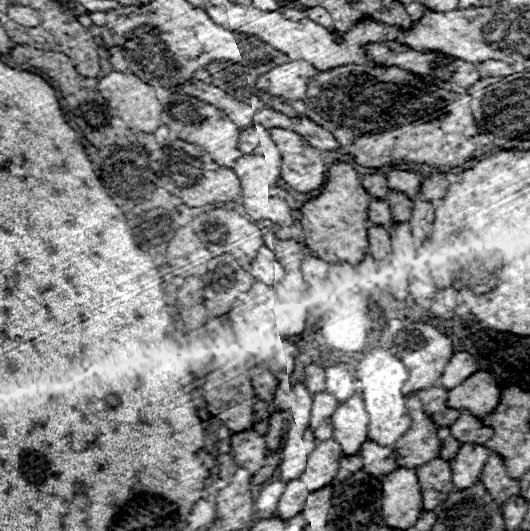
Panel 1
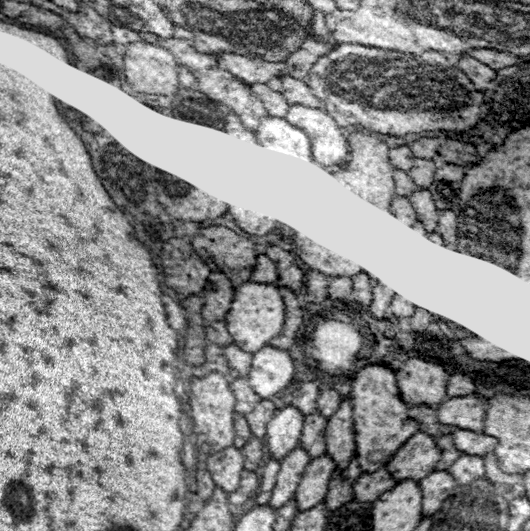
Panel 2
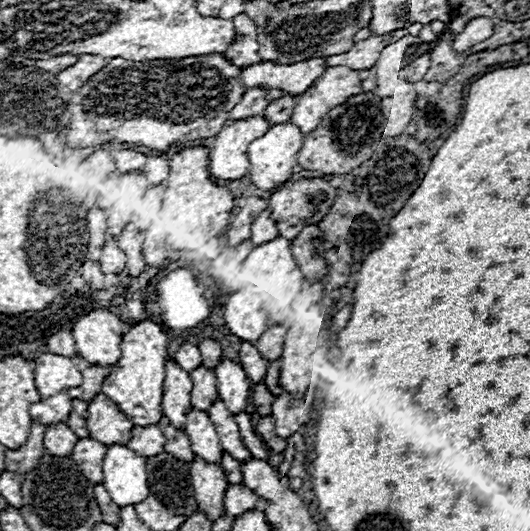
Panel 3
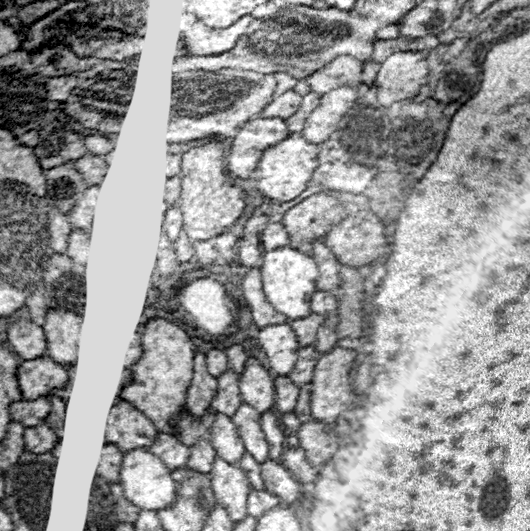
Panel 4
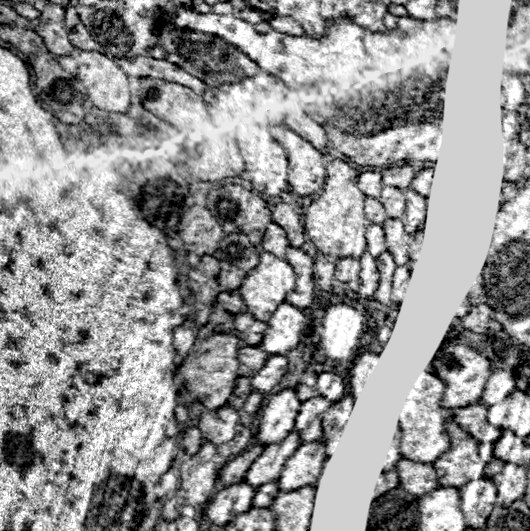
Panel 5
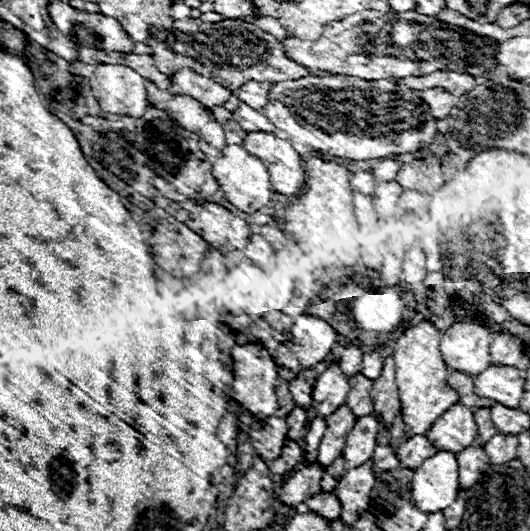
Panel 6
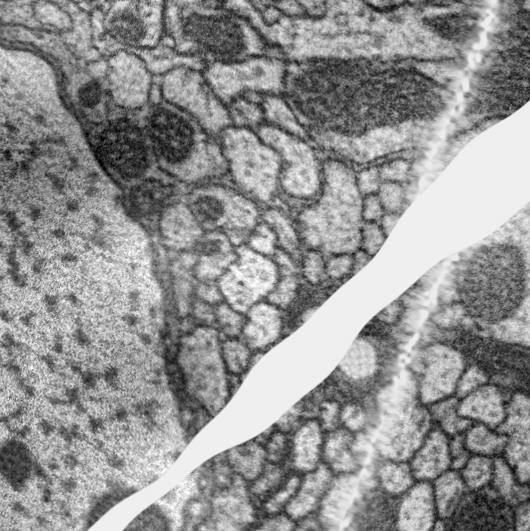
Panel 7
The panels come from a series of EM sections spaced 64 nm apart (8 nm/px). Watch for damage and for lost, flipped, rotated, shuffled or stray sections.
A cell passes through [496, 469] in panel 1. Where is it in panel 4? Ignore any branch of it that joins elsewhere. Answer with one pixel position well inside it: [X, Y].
[2, 455]

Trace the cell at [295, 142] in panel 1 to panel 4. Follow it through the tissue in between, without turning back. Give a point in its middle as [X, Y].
[258, 134]

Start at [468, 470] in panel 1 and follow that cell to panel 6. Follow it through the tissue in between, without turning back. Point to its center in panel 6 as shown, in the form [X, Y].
[504, 448]

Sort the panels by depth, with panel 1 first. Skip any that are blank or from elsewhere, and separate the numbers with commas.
1, 5, 7, 3, 2, 6, 4

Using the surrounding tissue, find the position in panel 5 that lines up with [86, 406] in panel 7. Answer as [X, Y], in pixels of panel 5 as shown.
[91, 405]

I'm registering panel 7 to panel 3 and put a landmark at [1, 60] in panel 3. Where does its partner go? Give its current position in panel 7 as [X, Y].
[526, 46]

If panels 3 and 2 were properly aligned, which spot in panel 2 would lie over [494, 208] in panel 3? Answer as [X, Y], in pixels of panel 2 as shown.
[24, 201]

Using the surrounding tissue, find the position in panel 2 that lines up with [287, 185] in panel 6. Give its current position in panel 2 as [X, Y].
[327, 152]

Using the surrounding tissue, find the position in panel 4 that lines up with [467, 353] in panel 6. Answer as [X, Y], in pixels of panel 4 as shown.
[73, 348]

